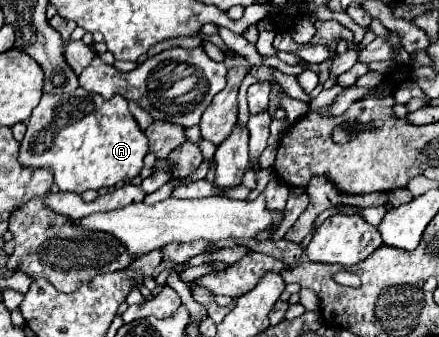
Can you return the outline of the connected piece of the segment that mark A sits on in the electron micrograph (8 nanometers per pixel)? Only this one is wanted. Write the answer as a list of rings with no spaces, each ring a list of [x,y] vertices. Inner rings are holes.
[[[78,88],[72,96],[42,96],[28,120],[18,160],[30,168],[52,170],[60,190],[82,194],[86,190],[130,182],[140,174],[146,154],[148,138],[122,96],[104,100],[102,96]]]

